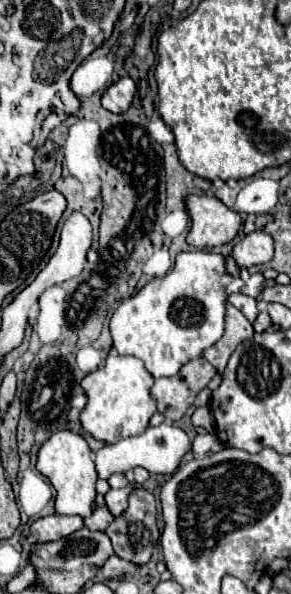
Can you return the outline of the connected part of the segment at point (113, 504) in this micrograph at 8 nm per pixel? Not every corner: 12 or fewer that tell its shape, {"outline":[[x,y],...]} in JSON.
{"outline":[[132,484],[122,490],[108,490],[104,504],[112,516],[120,516]]}

